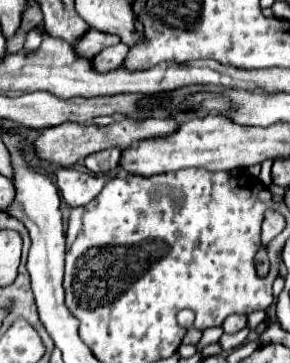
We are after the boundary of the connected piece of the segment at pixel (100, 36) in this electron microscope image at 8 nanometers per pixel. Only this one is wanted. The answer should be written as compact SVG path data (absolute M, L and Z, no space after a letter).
M89 29L89 33L85 33L85 37L81 37L81 41L77 41L77 53L83 53L85 57L95 57L101 49L109 47L109 45L117 45L121 39L117 35L109 35L109 33L101 33L97 29Z

